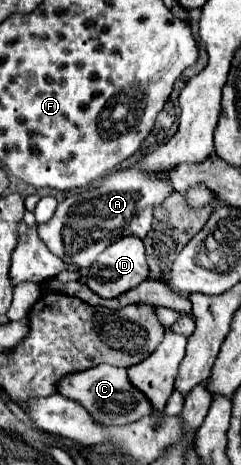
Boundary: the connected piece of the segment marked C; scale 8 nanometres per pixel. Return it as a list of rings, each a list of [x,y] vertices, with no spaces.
[[[95,366],[77,374],[69,374],[63,376],[57,384],[59,394],[73,398],[77,402],[83,404],[83,408],[93,416],[93,420],[101,422],[101,424],[115,424],[115,426],[123,426],[127,422],[135,422],[141,416],[147,416],[153,412],[153,406],[149,402],[149,398],[145,398],[145,394],[141,394],[141,390],[137,390],[127,376],[125,368],[117,368],[117,366]]]

